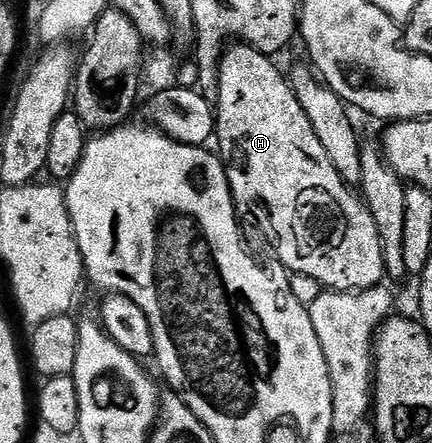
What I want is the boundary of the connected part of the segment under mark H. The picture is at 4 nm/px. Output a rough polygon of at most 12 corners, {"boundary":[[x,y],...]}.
{"boundary":[[220,56],[214,139],[279,266],[321,288],[386,276],[368,204],[291,82]]}

